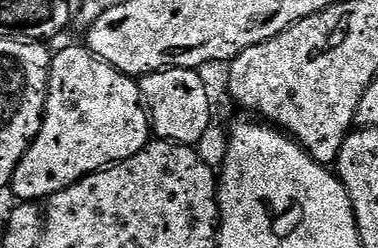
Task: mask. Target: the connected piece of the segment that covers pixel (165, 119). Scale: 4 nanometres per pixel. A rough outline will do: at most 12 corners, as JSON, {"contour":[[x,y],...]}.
{"contour":[[196,69],[140,78],[151,129],[196,146],[213,105]]}

